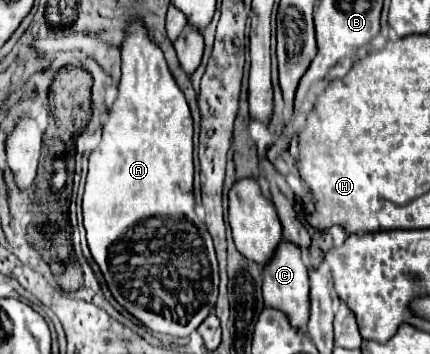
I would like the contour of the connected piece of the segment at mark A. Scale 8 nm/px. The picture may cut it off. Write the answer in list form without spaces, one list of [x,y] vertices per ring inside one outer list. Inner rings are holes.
[[[133,21],[127,29],[127,39],[123,43],[123,49],[121,49],[121,83],[119,83],[119,95],[113,103],[113,107],[109,109],[109,119],[105,121],[103,125],[103,141],[101,145],[91,153],[89,157],[89,175],[87,175],[87,183],[85,183],[85,193],[83,193],[83,219],[85,219],[85,229],[87,229],[87,241],[89,241],[89,249],[91,249],[91,255],[93,259],[97,261],[99,269],[103,271],[105,275],[105,281],[113,293],[113,297],[131,313],[135,315],[145,327],[149,327],[151,331],[155,333],[165,333],[165,335],[175,335],[175,337],[187,337],[191,331],[195,331],[201,321],[213,311],[215,307],[215,301],[217,301],[217,287],[219,287],[219,273],[217,273],[217,259],[215,259],[215,251],[213,251],[213,245],[211,245],[211,239],[209,239],[209,233],[207,233],[207,227],[201,223],[201,219],[195,215],[195,195],[193,195],[193,119],[191,119],[191,111],[189,111],[189,105],[185,101],[185,95],[181,93],[181,89],[177,87],[175,79],[171,77],[169,69],[167,69],[167,63],[163,59],[163,53],[159,47],[155,47],[155,43],[151,43],[147,39],[147,31],[145,27],[139,23],[139,21]],[[149,217],[161,217],[161,219],[173,219],[173,221],[179,221],[179,219],[187,219],[191,223],[195,223],[195,227],[199,229],[201,235],[195,235],[195,237],[189,237],[193,243],[191,243],[191,259],[187,259],[187,233],[181,233],[181,241],[173,241],[175,239],[175,233],[165,233],[165,251],[147,251],[147,243],[155,239],[145,239],[145,241],[139,241],[135,239],[135,225],[139,221],[145,221]],[[181,271],[185,273],[185,281],[187,281],[187,297],[181,295]]]

